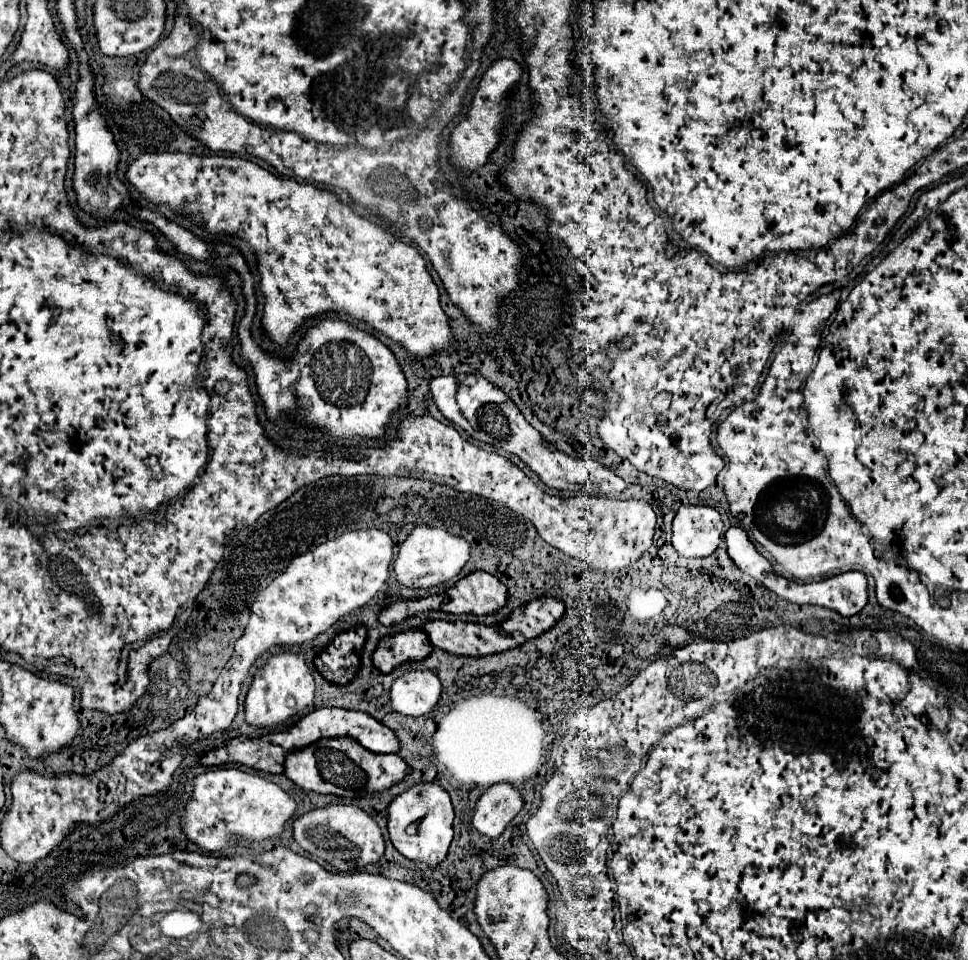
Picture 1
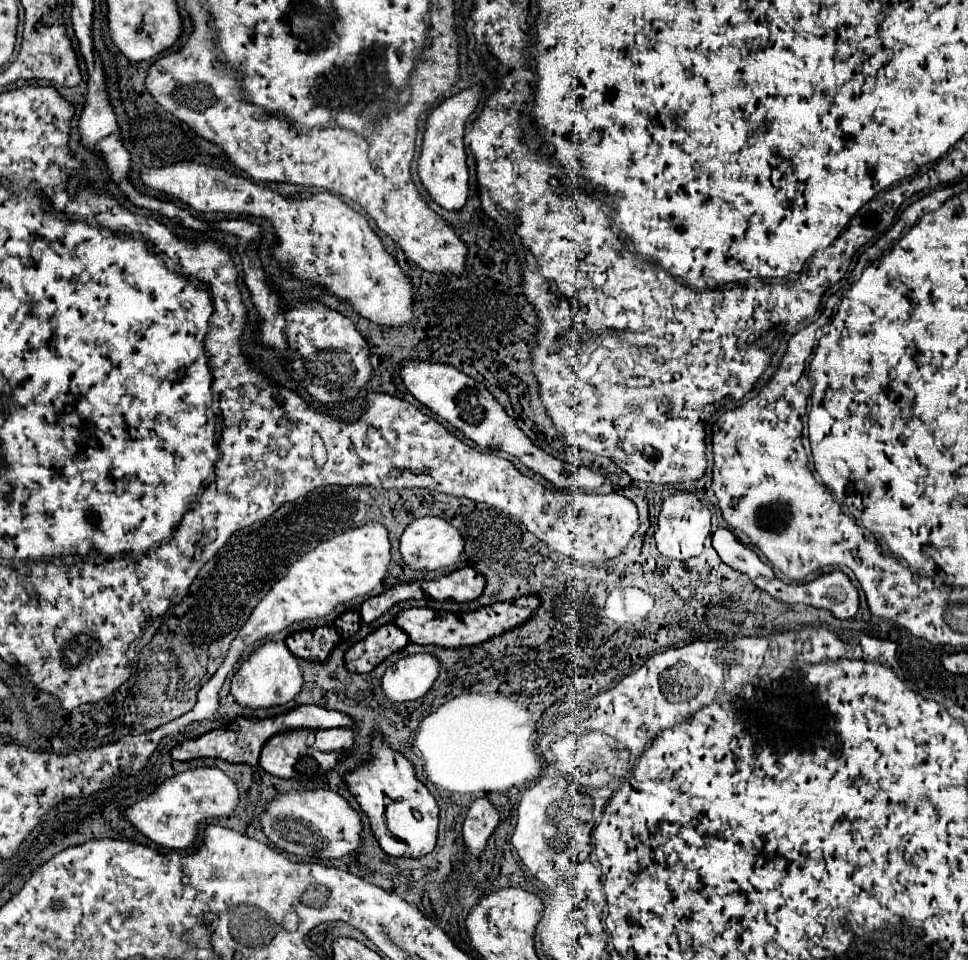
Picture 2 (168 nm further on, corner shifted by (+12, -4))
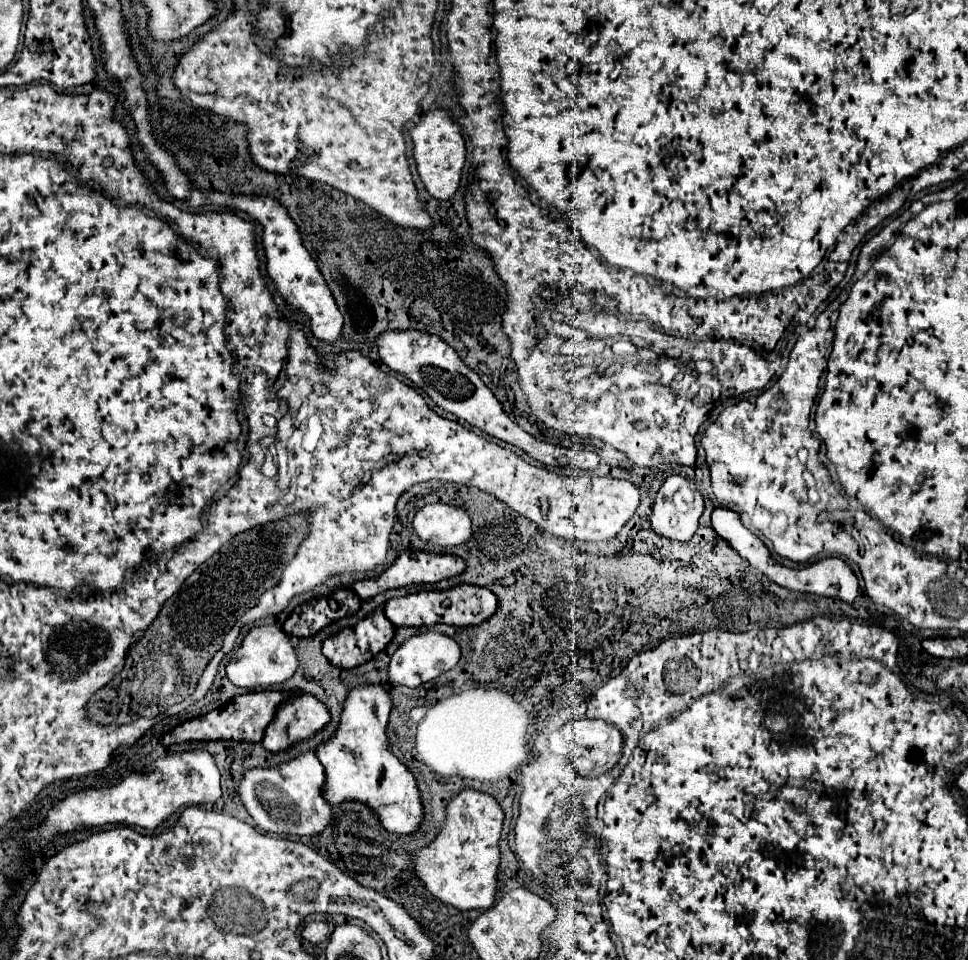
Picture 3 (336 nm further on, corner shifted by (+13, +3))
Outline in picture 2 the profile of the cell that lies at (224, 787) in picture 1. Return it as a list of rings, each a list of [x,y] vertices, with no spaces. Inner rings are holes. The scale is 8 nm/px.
[[[196,767],[160,783],[148,797],[136,801],[124,811],[124,817],[148,839],[166,849],[186,849],[196,839],[198,823],[210,817],[230,815],[238,805],[234,781],[218,767]]]

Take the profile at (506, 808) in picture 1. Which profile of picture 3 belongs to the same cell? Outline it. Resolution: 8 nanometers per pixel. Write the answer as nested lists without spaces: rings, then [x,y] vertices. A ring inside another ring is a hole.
[[[467,788],[449,802],[447,820],[437,840],[433,840],[427,848],[419,850],[417,854],[411,856],[405,852],[387,852],[365,840],[359,842],[357,850],[367,856],[383,856],[397,870],[413,868],[415,874],[423,880],[425,888],[445,904],[451,904],[459,910],[487,910],[493,904],[495,896],[501,826],[503,810],[495,802],[495,798]]]

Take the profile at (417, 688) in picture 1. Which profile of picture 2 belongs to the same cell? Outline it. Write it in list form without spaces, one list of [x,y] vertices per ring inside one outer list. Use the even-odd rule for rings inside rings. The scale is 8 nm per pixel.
[[[416,653],[402,657],[390,665],[382,677],[382,689],[394,703],[414,701],[434,685],[440,673],[438,657],[430,653]]]

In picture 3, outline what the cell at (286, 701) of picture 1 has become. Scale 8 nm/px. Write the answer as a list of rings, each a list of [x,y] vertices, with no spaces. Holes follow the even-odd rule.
[[[257,626],[245,636],[241,648],[233,654],[233,658],[225,666],[225,670],[227,670],[227,678],[235,686],[267,688],[267,686],[281,684],[281,682],[289,680],[295,674],[297,666],[299,666],[299,662],[297,662],[297,656],[295,656],[289,636],[279,626]]]

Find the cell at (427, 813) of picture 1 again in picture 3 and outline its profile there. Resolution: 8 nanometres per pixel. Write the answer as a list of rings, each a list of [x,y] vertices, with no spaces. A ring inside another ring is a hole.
[[[383,686],[353,688],[345,700],[339,730],[329,742],[321,744],[315,754],[325,766],[325,798],[329,804],[341,804],[347,800],[361,802],[375,814],[387,832],[405,836],[421,828],[423,804],[415,776],[391,752],[385,732],[389,712],[391,698]]]

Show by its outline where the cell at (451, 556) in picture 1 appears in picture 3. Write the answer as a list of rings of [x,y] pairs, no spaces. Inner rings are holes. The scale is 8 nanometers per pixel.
[[[427,504],[415,514],[413,530],[423,542],[451,548],[469,540],[471,520],[459,508],[447,504]]]

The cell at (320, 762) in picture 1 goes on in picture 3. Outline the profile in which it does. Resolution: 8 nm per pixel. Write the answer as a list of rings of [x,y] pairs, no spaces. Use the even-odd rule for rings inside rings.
[[[297,694],[291,702],[281,704],[275,718],[265,730],[263,748],[271,754],[287,750],[295,742],[313,738],[329,724],[331,716],[325,704],[309,694]]]

